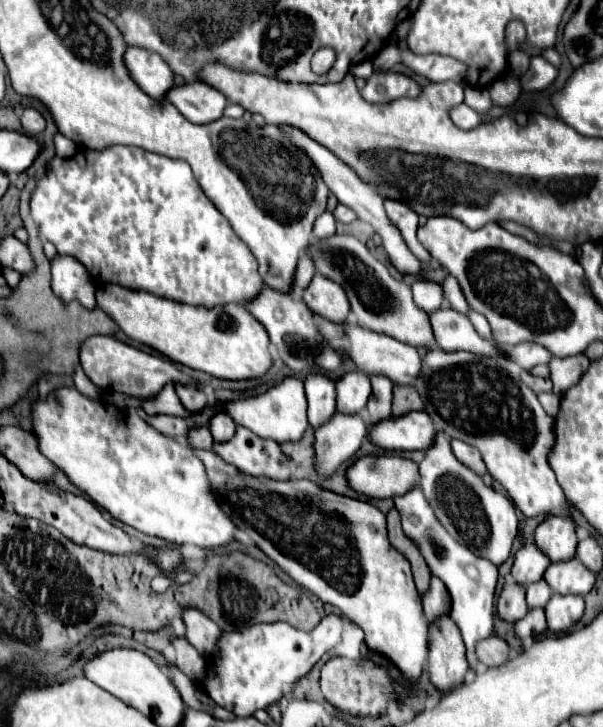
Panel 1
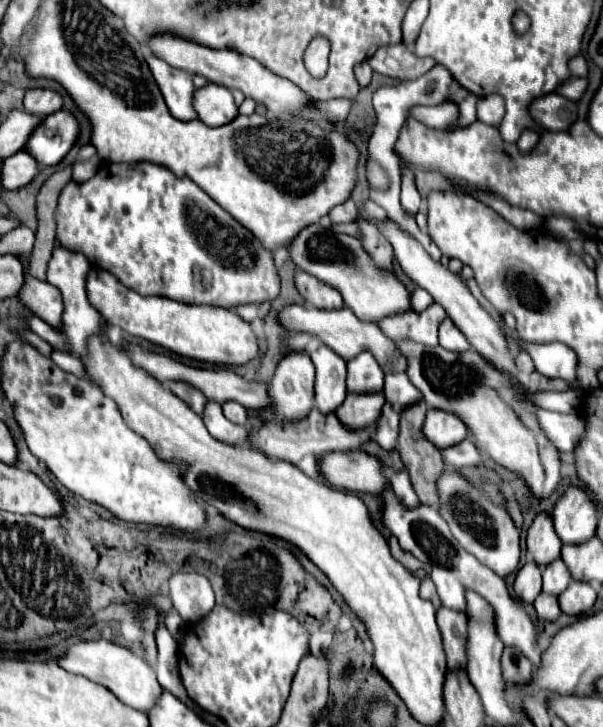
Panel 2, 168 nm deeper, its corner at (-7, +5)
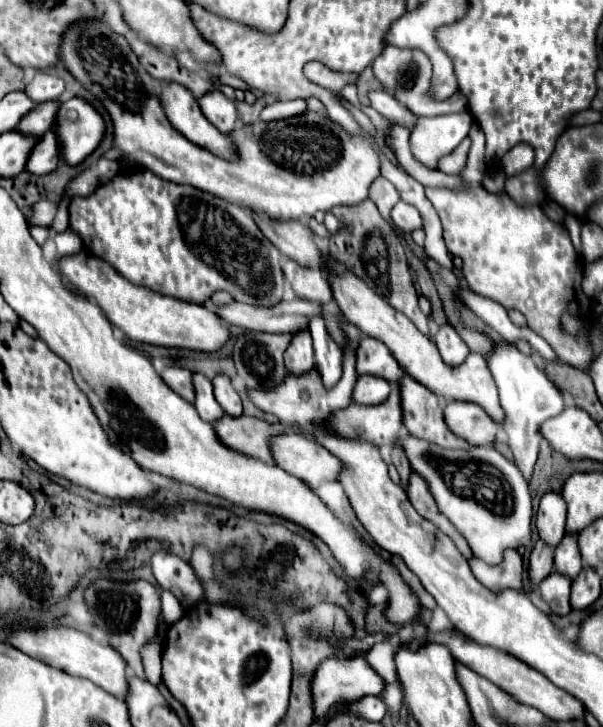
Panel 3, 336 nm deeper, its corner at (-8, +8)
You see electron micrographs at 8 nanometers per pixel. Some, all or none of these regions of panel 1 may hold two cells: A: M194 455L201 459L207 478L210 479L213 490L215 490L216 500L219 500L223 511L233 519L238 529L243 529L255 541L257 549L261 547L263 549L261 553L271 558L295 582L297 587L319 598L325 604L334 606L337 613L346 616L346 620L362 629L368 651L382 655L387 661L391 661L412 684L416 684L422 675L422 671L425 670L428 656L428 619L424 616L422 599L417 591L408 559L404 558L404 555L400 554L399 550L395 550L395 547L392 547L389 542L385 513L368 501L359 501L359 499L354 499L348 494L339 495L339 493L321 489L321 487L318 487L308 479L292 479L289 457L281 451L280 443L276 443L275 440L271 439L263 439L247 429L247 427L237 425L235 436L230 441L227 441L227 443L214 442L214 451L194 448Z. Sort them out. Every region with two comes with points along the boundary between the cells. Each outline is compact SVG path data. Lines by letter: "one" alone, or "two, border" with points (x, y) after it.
A: two, border (213, 452), (245, 474), (277, 480), (291, 479)

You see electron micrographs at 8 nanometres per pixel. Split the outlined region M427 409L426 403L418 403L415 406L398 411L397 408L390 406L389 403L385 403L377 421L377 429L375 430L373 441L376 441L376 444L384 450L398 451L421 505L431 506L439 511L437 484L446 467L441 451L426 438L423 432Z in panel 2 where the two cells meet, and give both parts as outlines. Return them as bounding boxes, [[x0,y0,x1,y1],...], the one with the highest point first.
[[373,403,400,450],[397,403,445,511]]

